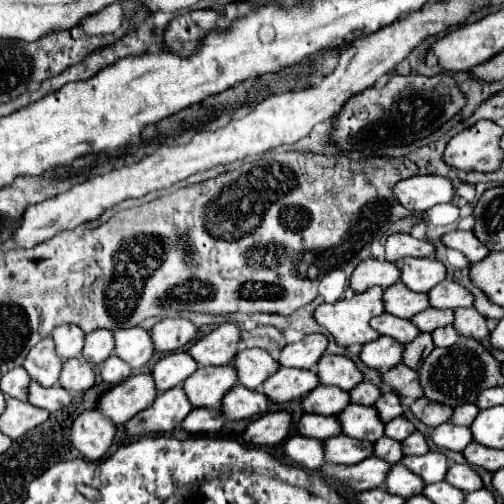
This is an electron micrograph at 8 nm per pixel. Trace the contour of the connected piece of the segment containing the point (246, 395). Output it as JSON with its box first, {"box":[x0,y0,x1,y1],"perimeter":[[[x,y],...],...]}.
{"box":[221,386,271,420],"perimeter":[[[233,386],[223,398],[221,412],[231,420],[243,420],[243,418],[251,418],[257,414],[265,414],[269,402],[271,400],[259,390],[247,390],[245,386]]]}

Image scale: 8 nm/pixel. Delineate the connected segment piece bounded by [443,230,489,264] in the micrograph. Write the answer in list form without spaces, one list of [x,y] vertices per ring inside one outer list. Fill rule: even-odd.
[[[453,230],[449,234],[443,236],[443,242],[447,248],[455,248],[459,252],[463,252],[473,264],[483,260],[489,250],[487,246],[483,246],[475,236],[473,236],[473,230]]]

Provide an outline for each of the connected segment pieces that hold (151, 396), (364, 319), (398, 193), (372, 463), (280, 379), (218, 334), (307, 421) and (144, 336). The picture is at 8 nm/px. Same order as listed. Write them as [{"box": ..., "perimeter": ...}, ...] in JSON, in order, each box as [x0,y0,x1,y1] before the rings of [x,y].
[{"box":[99,374,157,424],"perimeter":[[[133,374],[113,386],[99,400],[99,410],[115,424],[125,424],[139,410],[145,410],[155,400],[157,390],[151,374]]]},{"box":[315,286,385,346],"perimeter":[[[373,286],[373,288],[367,290],[367,292],[355,294],[351,300],[343,298],[343,300],[337,300],[335,304],[321,304],[321,306],[315,310],[315,320],[317,320],[323,328],[327,328],[327,330],[335,336],[335,342],[341,344],[341,346],[373,342],[373,340],[379,338],[381,334],[371,328],[369,320],[371,320],[373,316],[379,316],[379,314],[385,312],[385,306],[383,306],[383,292],[385,292],[383,288]]]},{"box":[395,176,455,212],"perimeter":[[[413,176],[395,184],[395,198],[413,212],[425,212],[441,202],[451,202],[455,196],[453,182],[445,176]]]},{"box":[321,458,393,492],"perimeter":[[[367,458],[353,466],[321,466],[323,474],[327,478],[333,478],[337,482],[343,482],[345,486],[363,492],[371,488],[383,488],[383,480],[387,480],[387,474],[393,464],[383,462],[383,458]]]},{"box":[263,366,319,402],"perimeter":[[[281,366],[271,378],[263,382],[263,392],[273,402],[289,402],[301,398],[319,386],[319,376],[315,370],[295,370]]]},{"box":[189,324,241,366],"perimeter":[[[221,324],[207,336],[199,338],[189,354],[201,364],[201,366],[223,366],[229,364],[235,354],[239,352],[239,338],[241,338],[241,328],[237,324]]]},{"box":[297,414,341,440],"perimeter":[[[305,414],[297,426],[299,434],[327,440],[335,434],[341,434],[339,430],[339,418],[337,416],[323,416],[323,414]]]},{"box":[115,326,155,368],"perimeter":[[[133,326],[115,332],[115,354],[123,358],[131,368],[145,366],[155,354],[155,344],[151,342],[151,334],[145,328]]]}]

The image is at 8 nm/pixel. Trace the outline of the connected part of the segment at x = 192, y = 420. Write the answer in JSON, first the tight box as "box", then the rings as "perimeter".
{"box":[181,408,225,434],"perimeter":[[[193,408],[191,414],[181,422],[181,428],[191,434],[211,434],[219,432],[225,424],[223,414],[219,410],[207,410],[207,408]]]}

